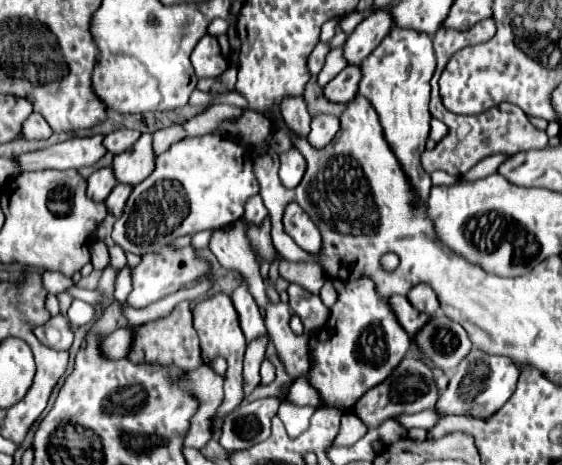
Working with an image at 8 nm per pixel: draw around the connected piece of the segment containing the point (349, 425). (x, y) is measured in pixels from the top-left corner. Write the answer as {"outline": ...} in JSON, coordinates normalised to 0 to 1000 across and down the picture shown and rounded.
{"outline":[[[614,890],[607,899],[607,925],[593,946],[593,959],[625,959],[632,955],[646,933],[653,929],[653,920],[646,920],[646,908],[639,899],[632,899],[632,890]]]}

